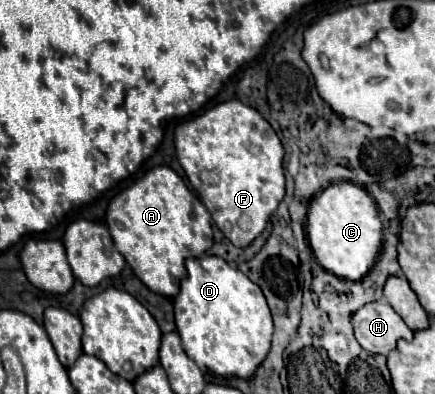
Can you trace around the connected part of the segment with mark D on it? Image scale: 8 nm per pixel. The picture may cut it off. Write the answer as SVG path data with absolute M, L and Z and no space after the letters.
M203 254L199 258L189 258L185 262L185 268L187 276L181 280L181 292L173 300L177 334L183 340L185 354L195 360L203 372L213 372L223 378L251 378L257 366L265 360L273 336L273 320L261 288L253 284L243 272L231 268L223 258L217 256Z

